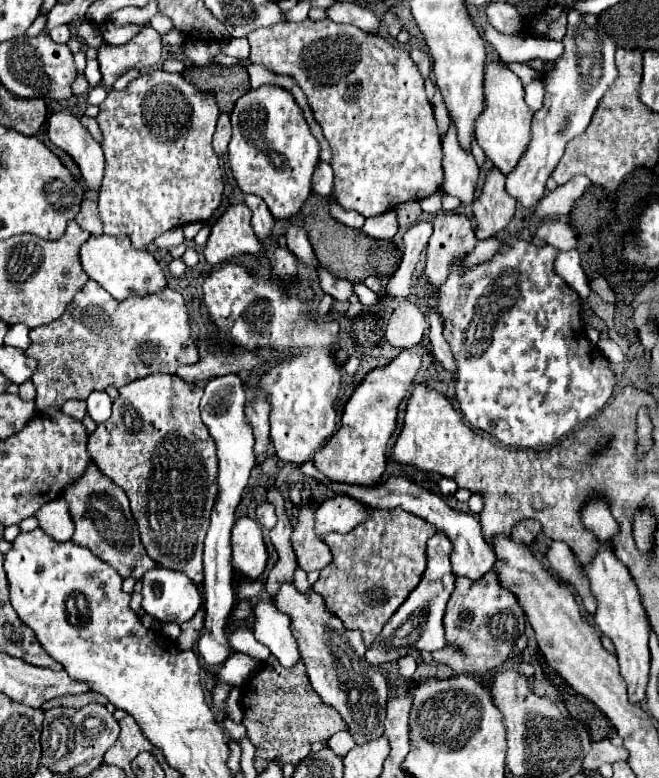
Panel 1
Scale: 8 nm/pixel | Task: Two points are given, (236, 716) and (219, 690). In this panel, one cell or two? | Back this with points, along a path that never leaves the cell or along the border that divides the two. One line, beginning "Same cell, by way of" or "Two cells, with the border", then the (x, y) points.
Two cells, with the border (222, 715), (224, 713), (224, 700), (228, 697), (228, 694), (230, 693), (230, 690), (233, 687)

